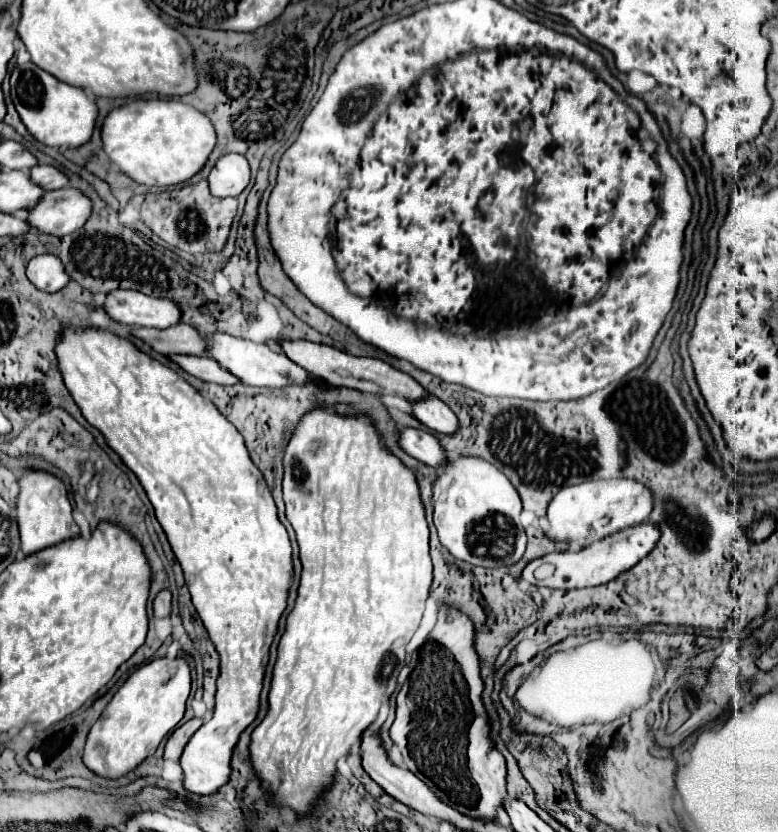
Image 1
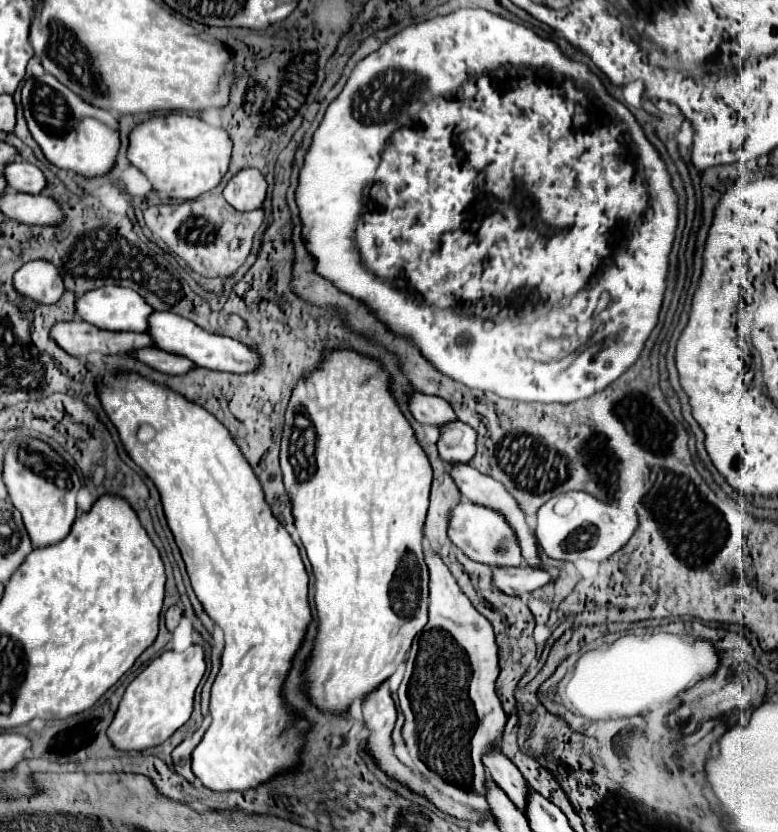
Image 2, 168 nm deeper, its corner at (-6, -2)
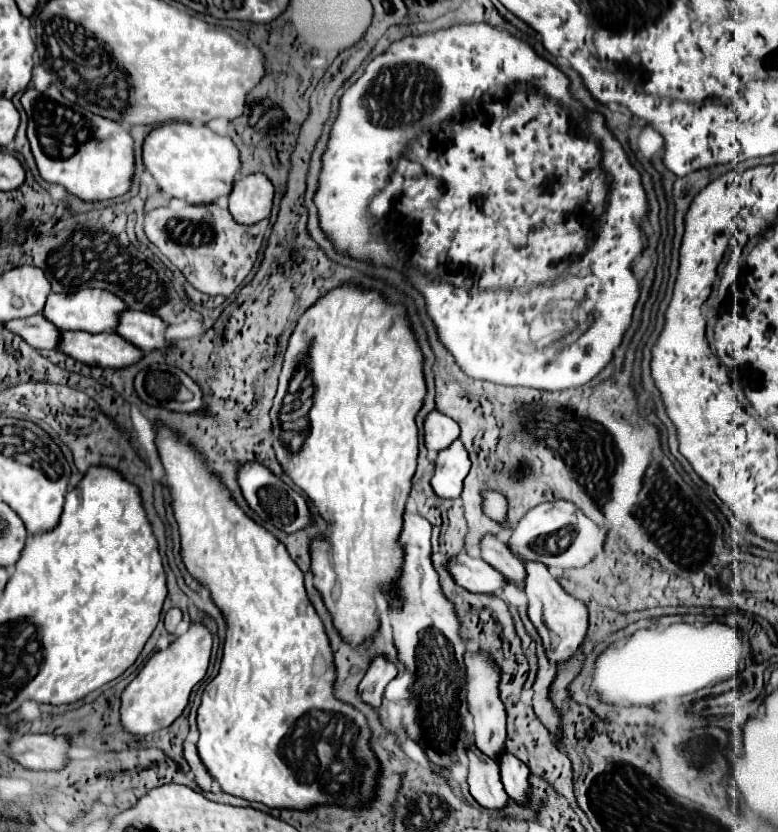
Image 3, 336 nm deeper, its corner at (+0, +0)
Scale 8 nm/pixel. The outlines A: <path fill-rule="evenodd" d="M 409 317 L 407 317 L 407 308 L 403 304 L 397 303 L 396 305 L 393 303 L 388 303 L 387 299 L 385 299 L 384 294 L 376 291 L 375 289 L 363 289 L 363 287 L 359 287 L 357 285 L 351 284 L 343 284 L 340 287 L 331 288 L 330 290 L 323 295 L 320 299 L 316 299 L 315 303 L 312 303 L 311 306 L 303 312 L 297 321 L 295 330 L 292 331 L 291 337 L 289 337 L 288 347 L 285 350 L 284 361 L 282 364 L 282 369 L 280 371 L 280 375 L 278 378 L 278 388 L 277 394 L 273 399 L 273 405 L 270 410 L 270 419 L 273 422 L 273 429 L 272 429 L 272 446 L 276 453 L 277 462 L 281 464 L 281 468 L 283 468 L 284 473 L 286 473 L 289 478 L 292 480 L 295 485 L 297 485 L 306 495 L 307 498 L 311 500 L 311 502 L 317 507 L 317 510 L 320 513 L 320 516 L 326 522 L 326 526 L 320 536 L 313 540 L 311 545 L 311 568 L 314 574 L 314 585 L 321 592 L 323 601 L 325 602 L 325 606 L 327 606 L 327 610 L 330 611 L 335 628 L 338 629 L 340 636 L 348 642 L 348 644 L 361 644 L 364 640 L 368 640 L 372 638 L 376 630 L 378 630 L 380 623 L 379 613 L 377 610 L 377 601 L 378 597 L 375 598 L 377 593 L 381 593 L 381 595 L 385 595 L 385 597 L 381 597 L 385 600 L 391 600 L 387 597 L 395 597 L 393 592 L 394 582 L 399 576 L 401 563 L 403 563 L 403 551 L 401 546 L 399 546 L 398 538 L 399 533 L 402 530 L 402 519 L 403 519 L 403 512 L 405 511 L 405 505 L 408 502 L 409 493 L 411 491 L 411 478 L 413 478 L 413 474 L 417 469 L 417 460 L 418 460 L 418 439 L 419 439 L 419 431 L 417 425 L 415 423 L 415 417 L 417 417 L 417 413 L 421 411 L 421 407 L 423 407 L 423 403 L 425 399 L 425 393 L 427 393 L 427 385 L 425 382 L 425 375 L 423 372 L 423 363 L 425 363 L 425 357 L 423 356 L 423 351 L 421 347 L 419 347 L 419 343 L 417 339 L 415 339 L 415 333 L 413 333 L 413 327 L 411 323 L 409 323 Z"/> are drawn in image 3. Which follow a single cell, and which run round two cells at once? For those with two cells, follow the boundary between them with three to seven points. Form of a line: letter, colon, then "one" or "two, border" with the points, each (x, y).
A: one

